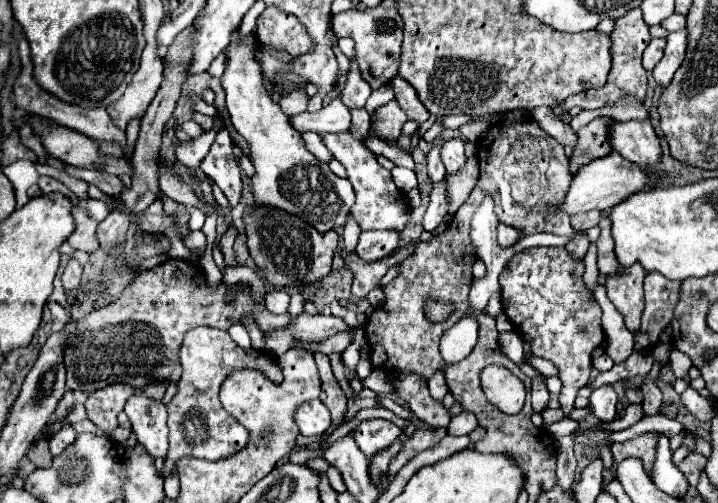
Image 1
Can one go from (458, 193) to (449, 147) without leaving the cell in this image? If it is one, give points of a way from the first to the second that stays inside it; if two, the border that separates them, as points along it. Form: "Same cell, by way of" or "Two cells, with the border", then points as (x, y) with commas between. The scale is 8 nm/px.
Two cells, with the border (448, 174), (458, 174), (467, 165), (465, 142)

